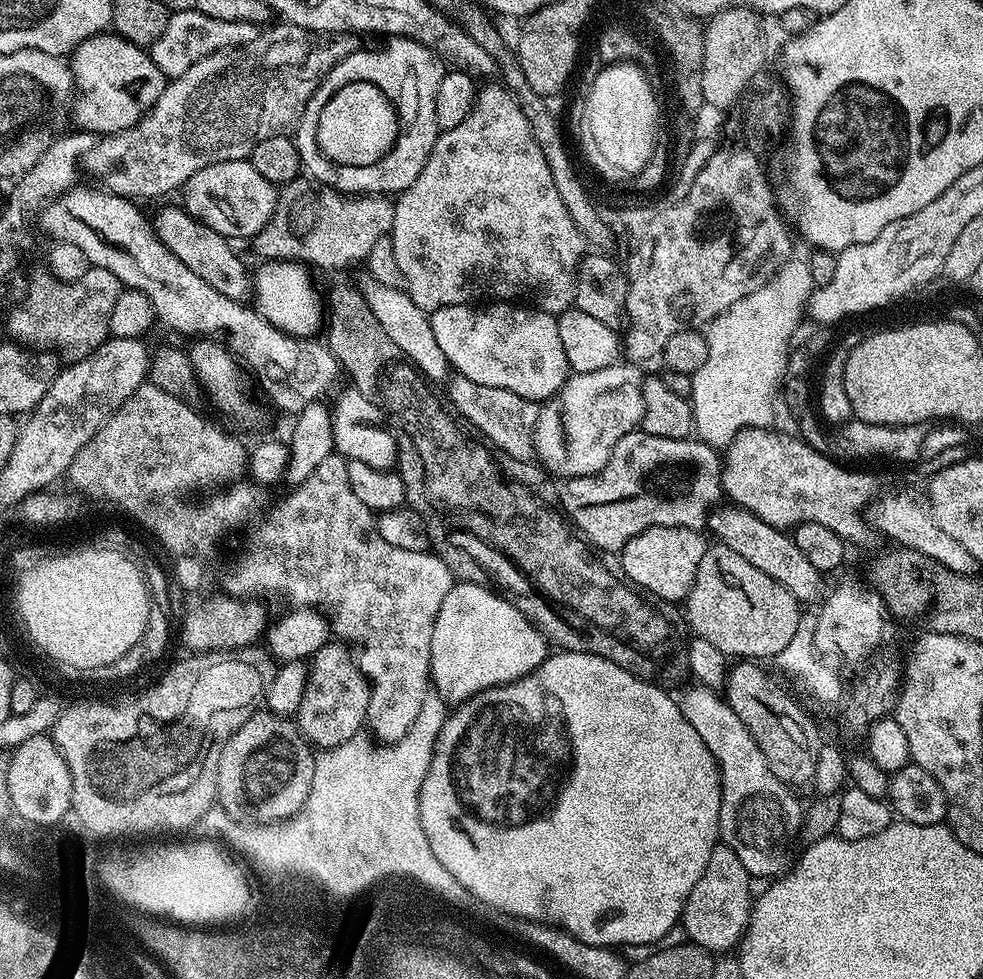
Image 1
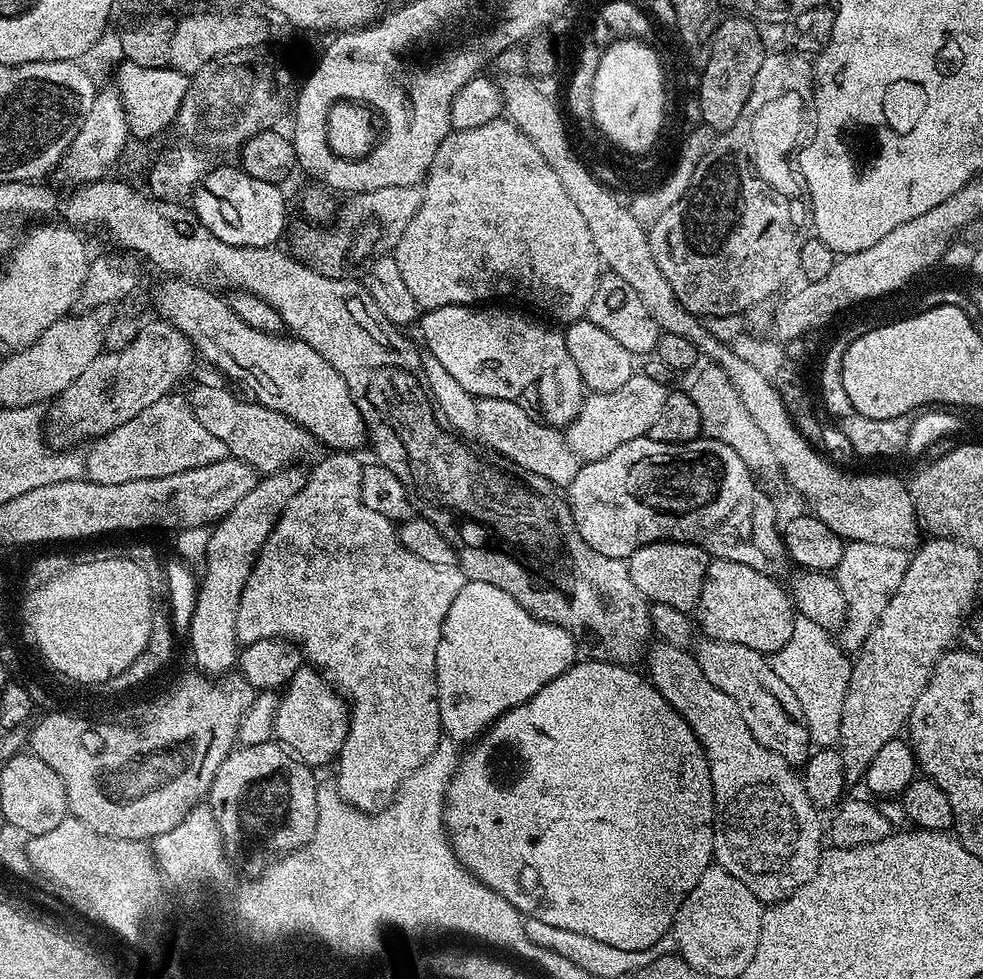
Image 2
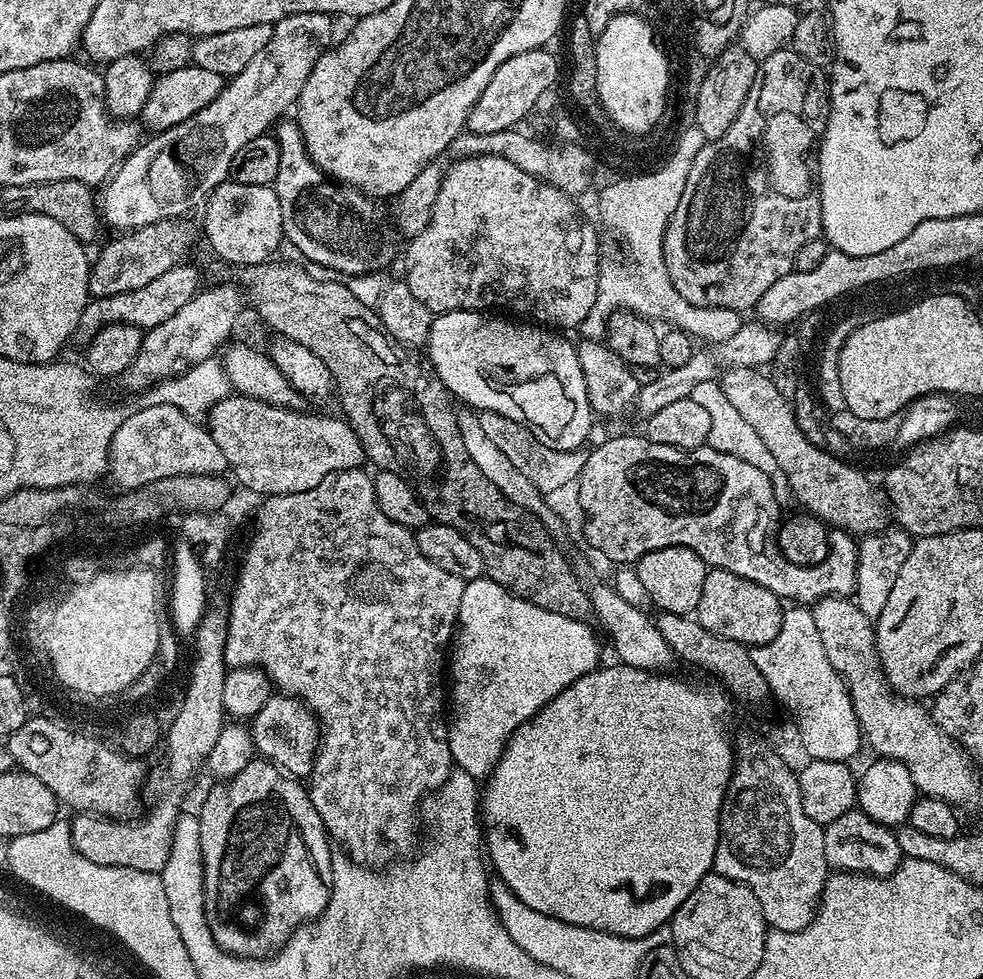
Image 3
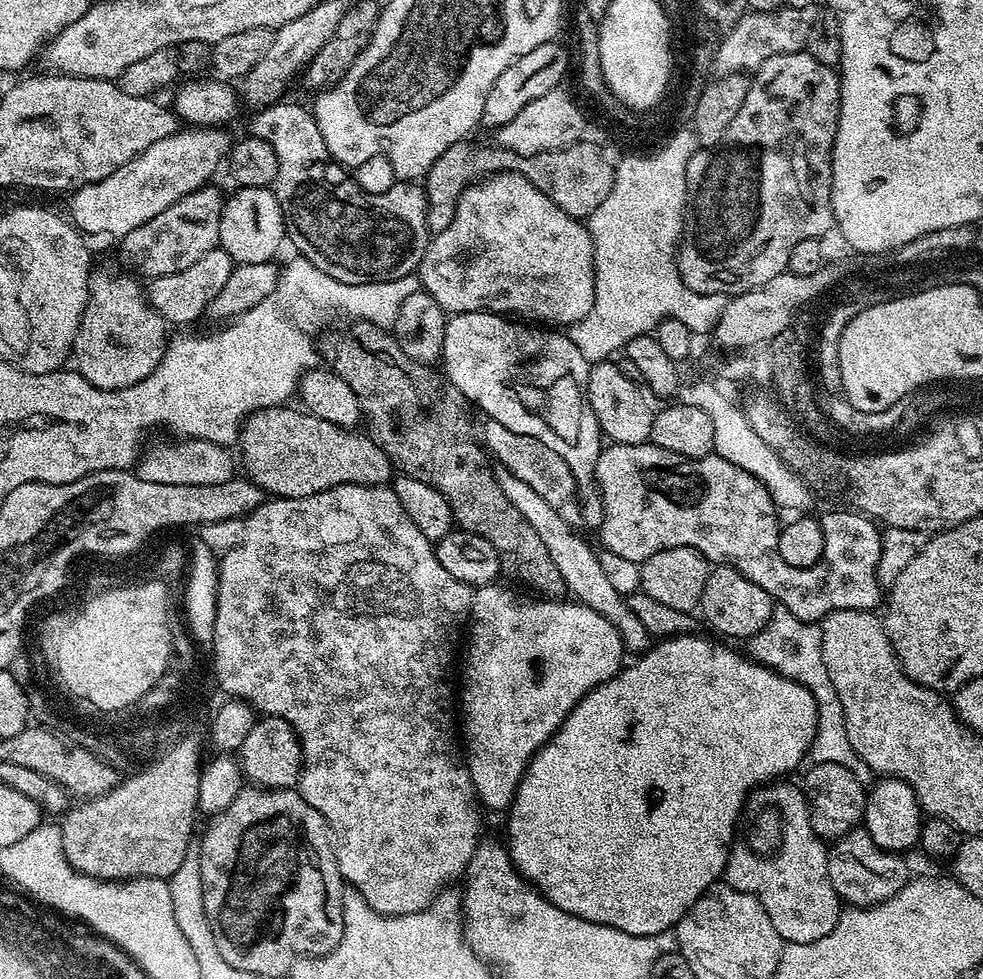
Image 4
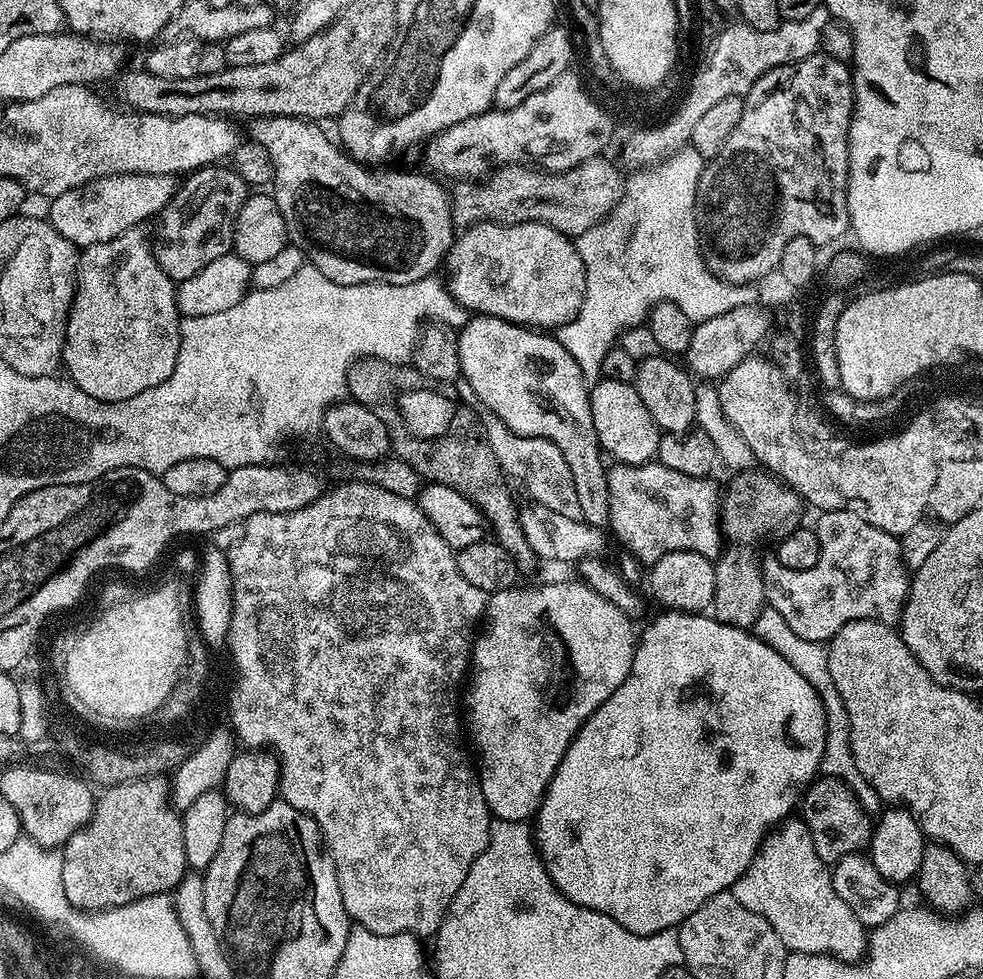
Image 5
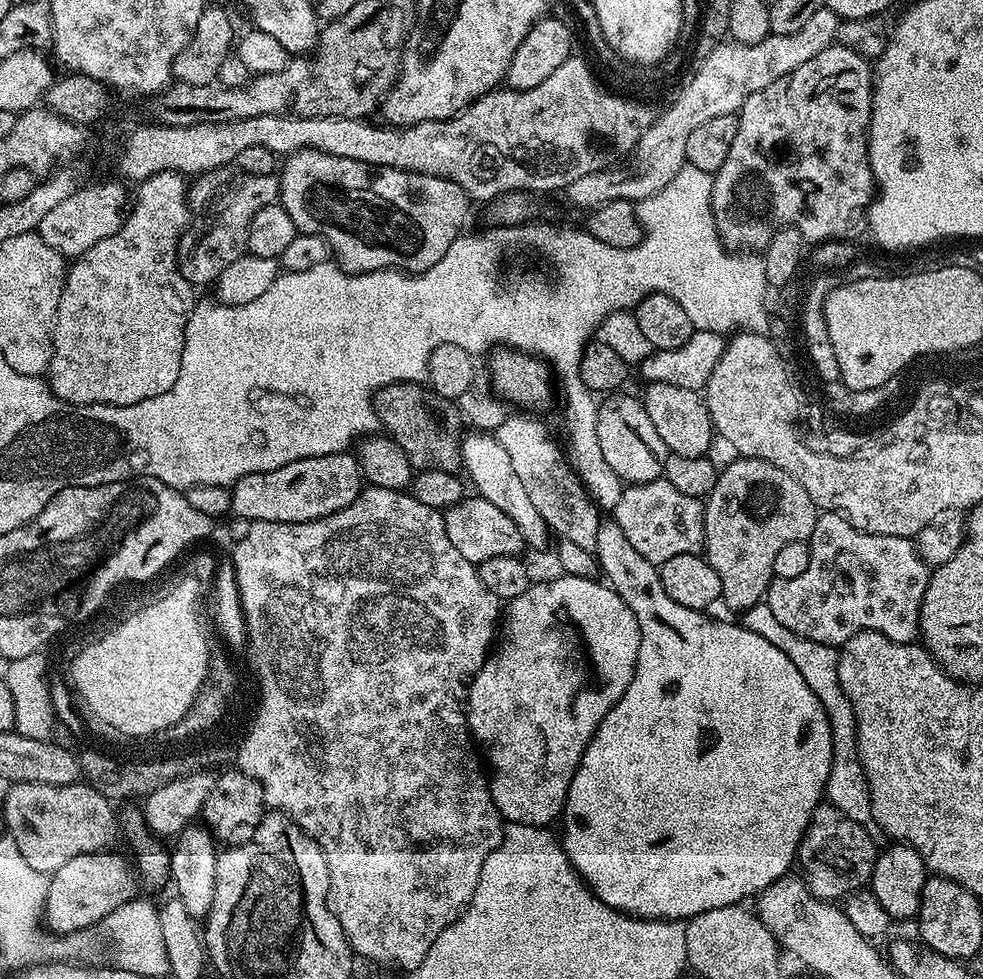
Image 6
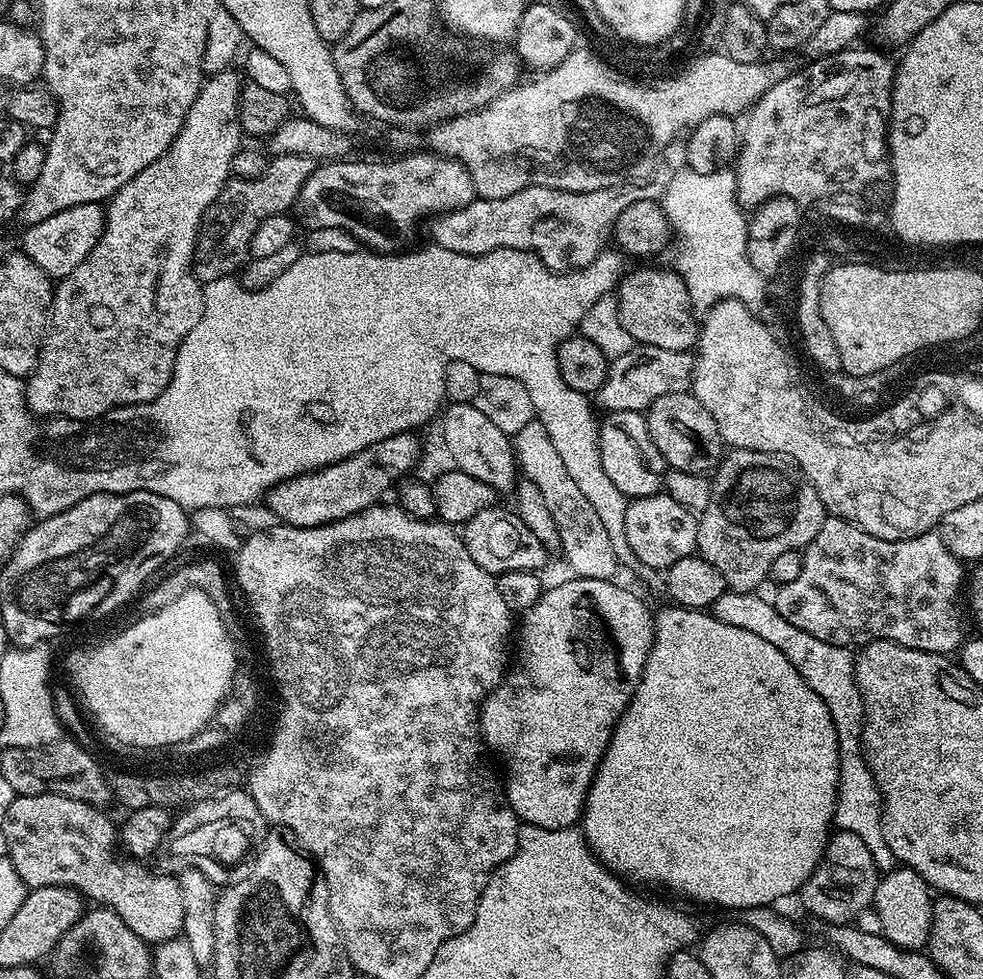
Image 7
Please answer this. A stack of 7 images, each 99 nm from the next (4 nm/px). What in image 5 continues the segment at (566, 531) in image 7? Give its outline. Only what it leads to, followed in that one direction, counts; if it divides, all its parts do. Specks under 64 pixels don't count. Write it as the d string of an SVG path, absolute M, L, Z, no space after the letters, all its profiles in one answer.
M489 415L483 421L484 432L490 442L490 450L494 450L494 458L500 464L505 477L520 480L520 484L529 492L531 499L542 506L550 506L565 518L583 521L584 515L578 494L574 491L574 478L570 478L570 466L566 466L566 458L562 458L562 450L554 446L554 442L543 440L537 436L519 436L504 425L497 416Z

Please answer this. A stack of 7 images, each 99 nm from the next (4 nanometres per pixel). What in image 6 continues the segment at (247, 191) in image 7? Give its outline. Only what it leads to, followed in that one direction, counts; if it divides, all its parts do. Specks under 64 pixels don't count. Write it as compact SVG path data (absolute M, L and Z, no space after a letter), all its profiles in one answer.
M235 166L199 173L188 186L188 210L192 217L176 247L180 273L193 286L215 285L222 270L248 252L250 222L254 214L258 214L262 206L277 203L279 195L280 182L275 175L246 174Z

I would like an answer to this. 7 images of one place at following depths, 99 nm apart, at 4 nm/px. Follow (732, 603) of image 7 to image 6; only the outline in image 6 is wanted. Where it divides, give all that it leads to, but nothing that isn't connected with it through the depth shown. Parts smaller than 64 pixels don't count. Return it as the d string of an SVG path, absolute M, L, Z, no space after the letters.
M767 602L747 608L742 614L742 623L746 630L754 630L754 634L762 634L762 638L766 638L766 642L778 646L778 650L782 650L782 654L786 654L786 658L790 658L790 662L794 662L798 674L802 674L802 678L806 678L806 686L810 686L810 690L814 690L814 694L818 694L818 702L822 702L822 706L826 710L832 731L832 765L824 787L827 803L842 810L842 814L846 814L846 818L854 818L854 822L858 822L858 826L862 826L866 830L866 834L870 834L870 838L877 846L883 845L886 837L882 826L878 826L872 813L868 779L858 754L858 726L854 706L850 706L850 698L846 698L846 694L838 682L837 649L831 644L810 642L810 638L802 638L798 634L794 634L794 630L786 630L786 626L782 626L782 622L778 622L774 610L770 610Z

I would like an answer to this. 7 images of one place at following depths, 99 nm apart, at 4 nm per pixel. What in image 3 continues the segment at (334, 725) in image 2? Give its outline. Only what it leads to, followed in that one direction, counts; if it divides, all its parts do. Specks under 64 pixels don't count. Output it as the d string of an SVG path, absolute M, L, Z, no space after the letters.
M272 694L256 709L250 724L253 749L263 759L277 768L297 778L308 778L312 774L312 764L320 746L321 725L308 711L308 705L294 696Z

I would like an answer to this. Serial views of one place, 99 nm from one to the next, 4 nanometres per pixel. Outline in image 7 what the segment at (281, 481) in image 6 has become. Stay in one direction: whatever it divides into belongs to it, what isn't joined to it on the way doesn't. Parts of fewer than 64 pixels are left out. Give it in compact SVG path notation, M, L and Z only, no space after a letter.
M399 432L390 438L382 438L382 442L374 442L374 446L366 446L366 450L358 450L358 454L342 462L283 480L266 494L266 505L279 523L295 528L317 528L356 516L373 504L381 503L387 497L384 495L411 473L408 471L420 456L420 440L416 436L419 435Z

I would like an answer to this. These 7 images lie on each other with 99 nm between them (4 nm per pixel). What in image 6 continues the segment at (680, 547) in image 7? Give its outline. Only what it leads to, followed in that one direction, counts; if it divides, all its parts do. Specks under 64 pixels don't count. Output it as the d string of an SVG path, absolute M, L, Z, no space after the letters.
M663 478L651 480L645 484L628 484L618 498L618 506L614 509L614 518L618 526L626 534L626 539L646 562L657 566L670 562L670 558L678 558L678 554L700 554L704 552L704 506L697 497L682 494L682 490L670 486Z

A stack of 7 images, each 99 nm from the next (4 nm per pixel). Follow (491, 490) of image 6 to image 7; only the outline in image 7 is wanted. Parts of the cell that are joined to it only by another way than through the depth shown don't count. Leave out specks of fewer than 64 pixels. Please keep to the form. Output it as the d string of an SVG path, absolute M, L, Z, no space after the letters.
M449 403L443 409L444 412L444 444L448 447L448 452L452 455L452 460L459 471L470 474L470 478L478 478L478 482L486 482L486 486L493 488L497 494L504 492L511 493L516 487L518 479L518 465L516 462L516 453L514 451L513 441L482 410L476 408L475 403L471 404L453 404Z

